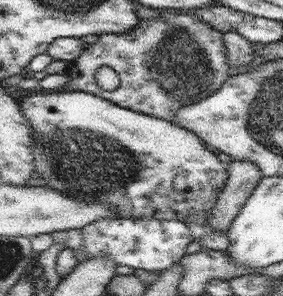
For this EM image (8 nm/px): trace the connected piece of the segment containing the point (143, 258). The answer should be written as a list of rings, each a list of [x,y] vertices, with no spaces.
[[[108,218],[93,221],[81,229],[82,238],[88,257],[111,257],[118,265],[127,265],[136,269],[146,269],[147,271],[163,272],[169,269],[173,263],[186,254],[187,245],[193,241],[187,223],[177,220],[165,219],[133,219],[133,218]]]

